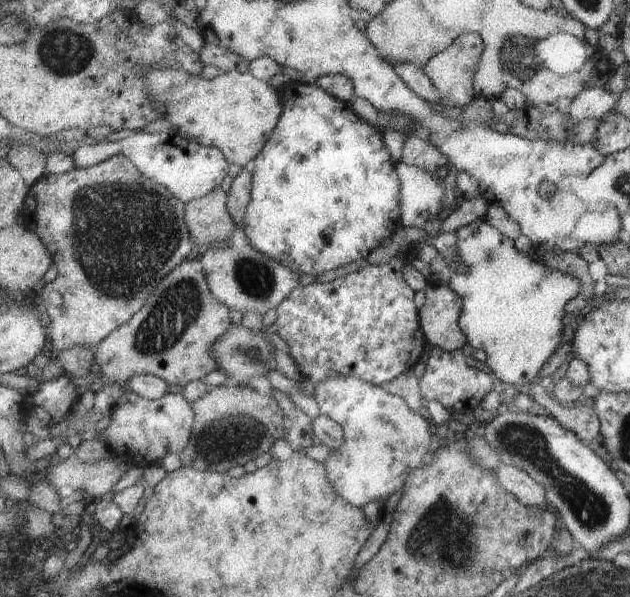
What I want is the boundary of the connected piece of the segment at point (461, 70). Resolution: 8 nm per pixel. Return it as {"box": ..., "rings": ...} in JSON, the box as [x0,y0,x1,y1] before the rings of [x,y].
{"box":[422,32,485,107],"rings":[[[476,32],[464,34],[454,43],[443,51],[435,54],[432,59],[422,69],[431,78],[431,83],[434,83],[440,97],[442,97],[442,105],[444,107],[463,107],[467,106],[472,99],[478,97],[476,95],[476,88],[474,85],[474,77],[478,71],[478,63],[485,50],[485,43],[483,37]]]}

